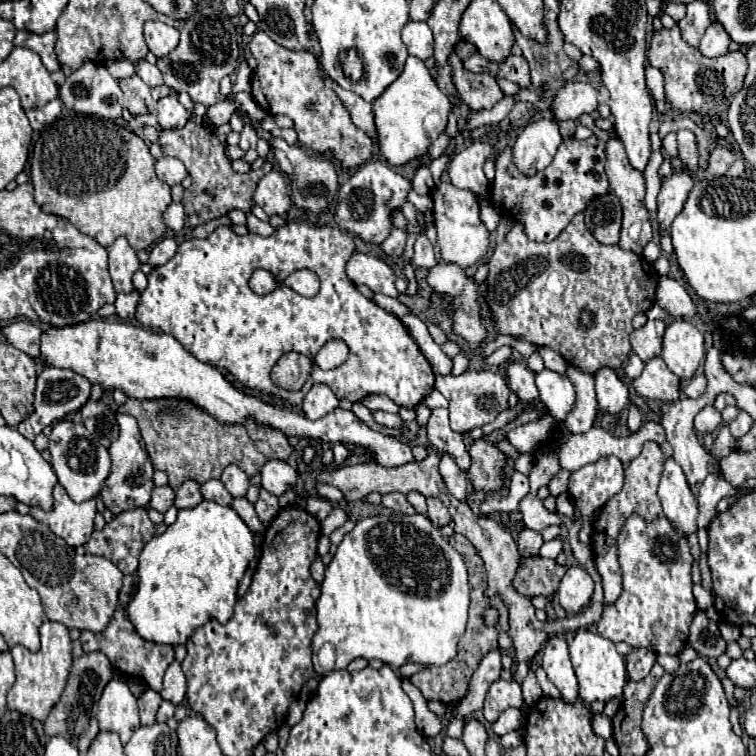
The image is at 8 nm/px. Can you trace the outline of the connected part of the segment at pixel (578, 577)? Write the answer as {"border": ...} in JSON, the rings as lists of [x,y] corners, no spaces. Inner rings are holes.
{"border":[[[580,565],[568,567],[558,587],[558,601],[562,609],[566,609],[566,613],[582,611],[590,603],[592,593],[594,593],[594,581],[586,573],[586,569]]]}

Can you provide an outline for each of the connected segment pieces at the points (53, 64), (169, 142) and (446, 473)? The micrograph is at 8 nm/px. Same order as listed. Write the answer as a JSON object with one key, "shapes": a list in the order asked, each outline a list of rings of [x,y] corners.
{"shapes":[[[[18,31],[16,39],[14,39],[14,45],[28,47],[34,53],[38,53],[42,63],[44,63],[44,67],[50,73],[60,69],[60,63],[58,63],[56,53],[54,53],[54,43],[56,43],[56,31],[50,31],[50,33],[44,33],[44,35],[36,35],[36,33],[28,33],[28,31]]],[[[188,121],[186,127],[178,129],[178,131],[160,131],[158,143],[160,143],[164,155],[178,157],[186,165],[186,169],[192,177],[192,185],[186,189],[186,193],[182,197],[182,205],[186,211],[186,227],[190,227],[190,229],[204,225],[216,217],[222,217],[232,209],[240,209],[240,211],[248,213],[252,207],[252,195],[254,195],[258,181],[272,169],[272,165],[268,161],[258,171],[250,171],[248,175],[238,175],[232,169],[230,159],[224,153],[224,143],[218,141],[214,129],[208,125],[196,125],[194,121]]],[[[442,455],[442,459],[440,459],[440,475],[442,475],[448,491],[450,491],[456,499],[464,501],[464,499],[466,499],[468,477],[466,477],[466,473],[456,465],[454,457]]]]}

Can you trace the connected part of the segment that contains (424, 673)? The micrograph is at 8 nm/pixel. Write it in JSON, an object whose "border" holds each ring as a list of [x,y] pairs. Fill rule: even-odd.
{"border":[[[464,535],[460,537],[460,555],[464,557],[464,563],[468,567],[468,581],[470,581],[470,619],[468,619],[468,625],[466,625],[466,633],[460,639],[458,653],[456,653],[456,657],[452,661],[448,661],[442,667],[424,667],[422,671],[418,671],[418,673],[414,673],[410,677],[410,681],[422,691],[422,695],[428,701],[440,701],[440,703],[448,703],[448,705],[456,705],[458,701],[464,699],[464,695],[468,691],[468,681],[470,681],[474,669],[478,667],[478,663],[482,661],[482,657],[488,651],[498,649],[498,633],[500,631],[508,631],[508,609],[506,609],[506,605],[498,597],[488,597],[486,595],[486,571],[482,567],[482,559],[478,557],[476,549],[472,547],[472,543]],[[488,607],[496,607],[498,609],[498,621],[492,627],[488,627],[484,623],[484,611]]]}

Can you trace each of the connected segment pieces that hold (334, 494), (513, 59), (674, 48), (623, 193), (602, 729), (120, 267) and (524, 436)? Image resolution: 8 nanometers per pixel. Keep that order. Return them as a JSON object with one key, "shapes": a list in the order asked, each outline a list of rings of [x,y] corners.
{"shapes":[[[[314,485],[314,491],[322,497],[322,499],[328,499],[328,501],[332,501],[332,503],[340,503],[340,501],[344,501],[344,495],[342,495],[342,491],[338,491],[336,487],[332,487],[332,485]]],[[[510,55],[502,63],[492,63],[490,73],[494,73],[496,77],[504,77],[508,81],[514,81],[520,87],[530,87],[530,71],[528,71],[528,63],[524,61],[524,57]]],[[[678,25],[672,29],[662,29],[654,33],[648,45],[648,61],[652,67],[658,67],[664,73],[666,99],[674,109],[680,109],[680,111],[694,109],[710,117],[716,117],[716,115],[720,117],[728,109],[732,97],[742,89],[742,83],[748,71],[748,61],[742,51],[730,51],[722,57],[708,59],[680,37]]],[[[610,139],[606,143],[606,153],[608,153],[608,161],[606,161],[606,175],[610,181],[610,187],[614,191],[614,195],[620,199],[622,205],[622,235],[620,235],[620,247],[626,251],[634,251],[634,253],[642,253],[644,245],[648,241],[652,241],[652,229],[650,229],[650,213],[644,205],[644,195],[646,195],[646,181],[644,181],[644,173],[640,173],[638,169],[632,169],[628,155],[624,153],[624,145],[618,139]]],[[[596,713],[596,715],[592,717],[592,727],[594,727],[594,731],[596,731],[600,737],[604,737],[604,739],[612,737],[612,723],[610,723],[610,719],[608,719],[606,715]]],[[[118,237],[108,247],[108,271],[116,293],[132,293],[132,275],[140,269],[136,251],[128,245],[124,237]]],[[[546,415],[538,421],[530,421],[524,425],[514,427],[506,433],[506,439],[518,453],[532,453],[538,443],[542,443],[546,437],[550,437],[554,425],[554,417]]]]}

